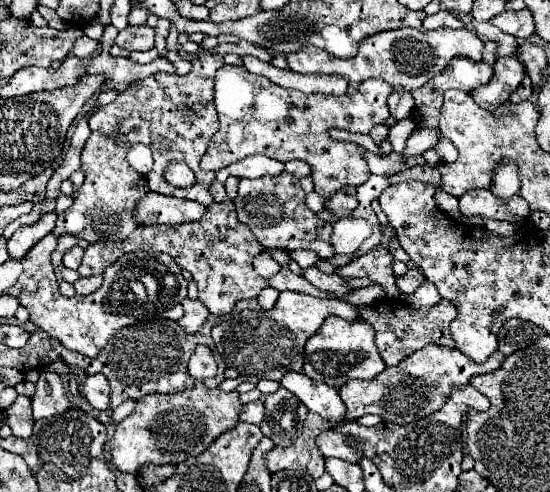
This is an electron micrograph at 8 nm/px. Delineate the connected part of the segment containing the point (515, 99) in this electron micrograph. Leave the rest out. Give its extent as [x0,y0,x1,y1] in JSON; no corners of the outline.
[509,77,533,103]

